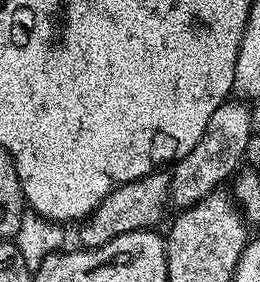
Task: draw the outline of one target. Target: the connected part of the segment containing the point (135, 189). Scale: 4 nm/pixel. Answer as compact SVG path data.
M157 170L134 182L119 184L97 208L79 225L80 244L86 248L97 248L110 243L118 234L130 234L134 230L152 230L164 216L164 207L169 207L168 191L170 175L167 171Z

